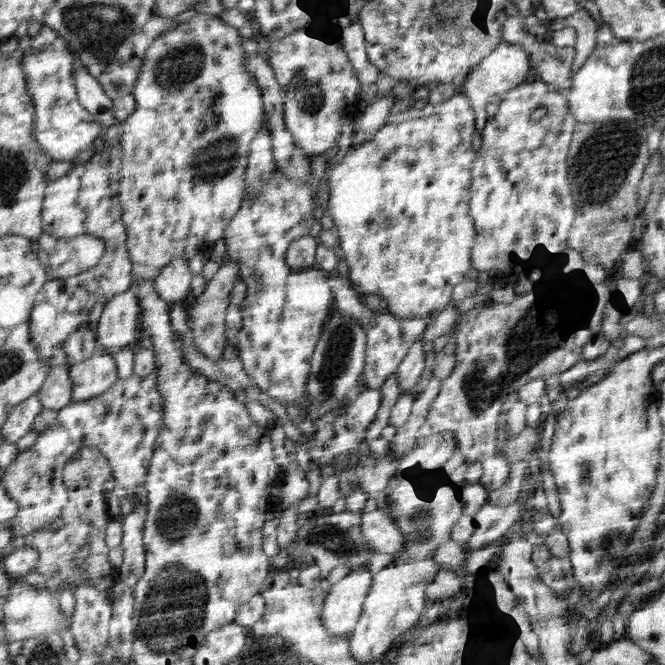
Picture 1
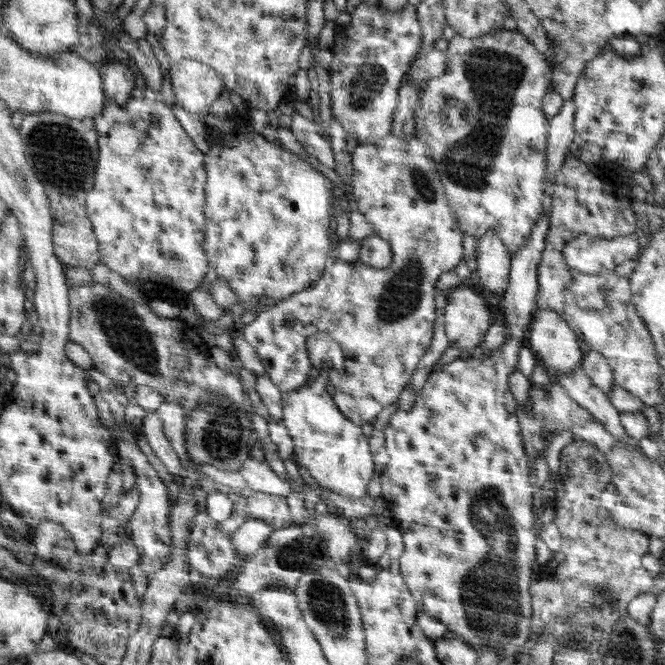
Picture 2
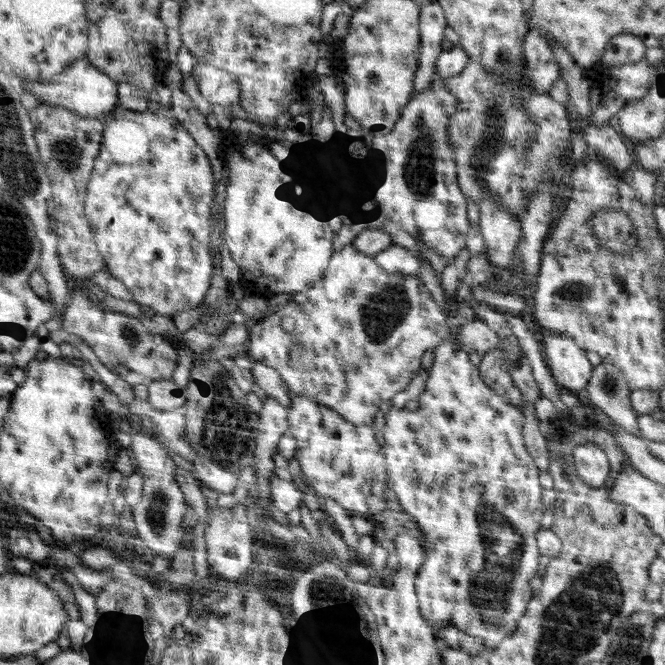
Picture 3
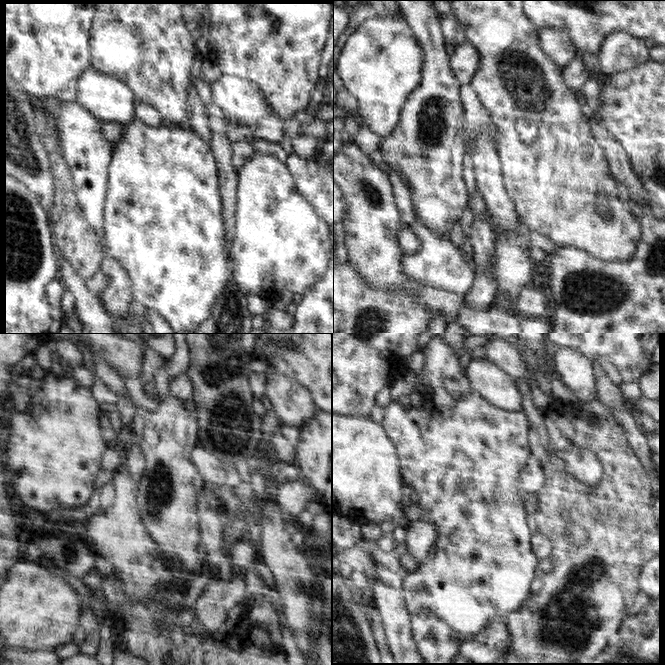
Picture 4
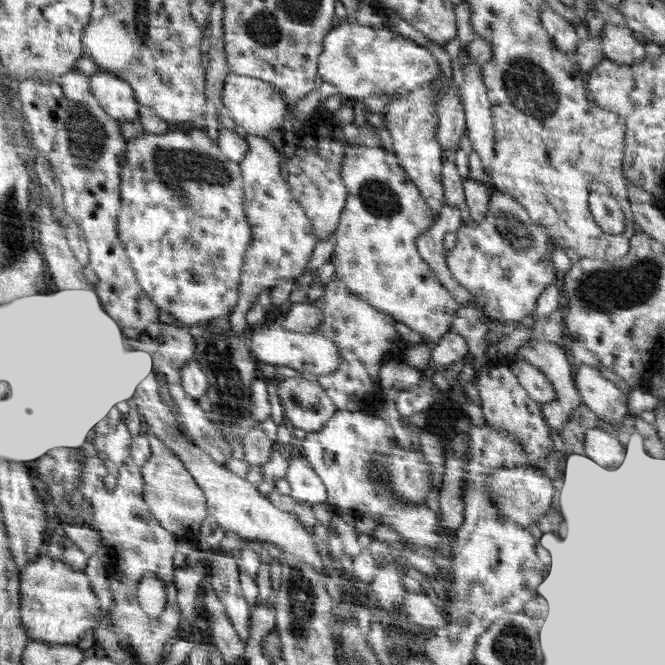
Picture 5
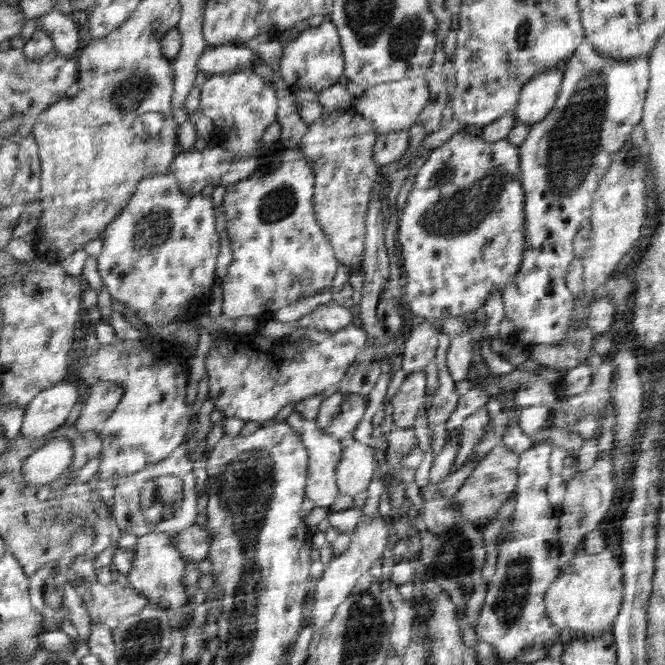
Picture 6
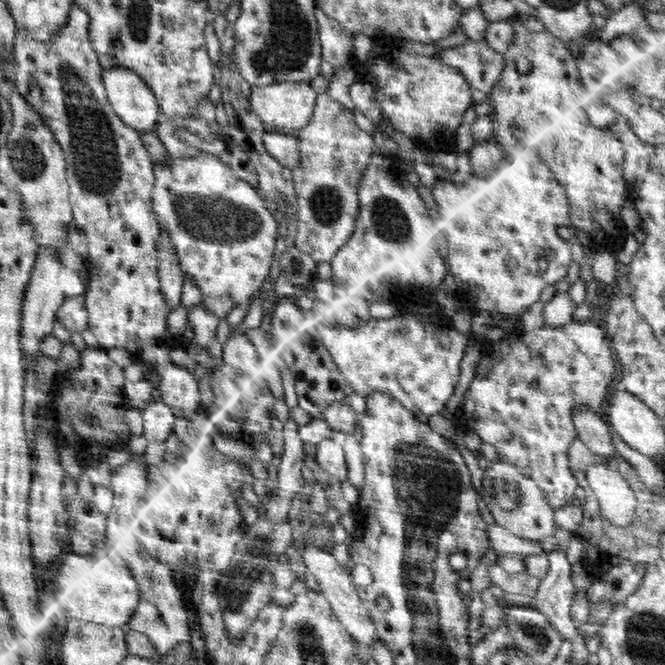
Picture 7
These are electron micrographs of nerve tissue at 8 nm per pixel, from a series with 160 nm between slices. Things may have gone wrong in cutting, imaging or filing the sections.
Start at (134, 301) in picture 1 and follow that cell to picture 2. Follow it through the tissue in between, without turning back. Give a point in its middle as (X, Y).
(554, 342)

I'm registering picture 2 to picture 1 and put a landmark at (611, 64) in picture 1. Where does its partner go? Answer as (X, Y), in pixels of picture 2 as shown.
(53, 64)

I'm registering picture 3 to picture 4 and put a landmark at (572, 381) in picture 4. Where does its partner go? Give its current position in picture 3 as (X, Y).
(578, 384)

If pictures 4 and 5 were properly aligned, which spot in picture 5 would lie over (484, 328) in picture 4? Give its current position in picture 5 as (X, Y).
(483, 327)

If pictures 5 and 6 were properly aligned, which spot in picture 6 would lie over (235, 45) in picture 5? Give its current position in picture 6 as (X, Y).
(429, 45)

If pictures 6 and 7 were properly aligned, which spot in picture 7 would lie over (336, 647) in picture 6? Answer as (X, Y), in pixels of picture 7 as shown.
(332, 644)

